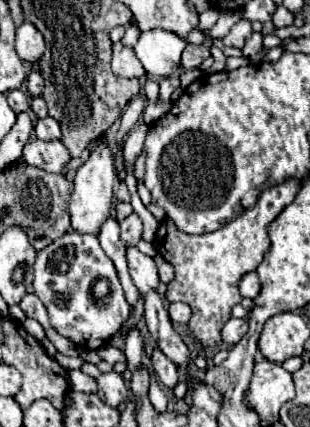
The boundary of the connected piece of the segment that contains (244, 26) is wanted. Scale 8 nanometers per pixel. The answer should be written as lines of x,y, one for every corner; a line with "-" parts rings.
239,20
233,28
231,28
231,32
223,38
223,44
225,46
235,46
235,48
243,48
245,46
245,42
251,38
251,34
253,34
253,30
251,30
251,22
249,20

